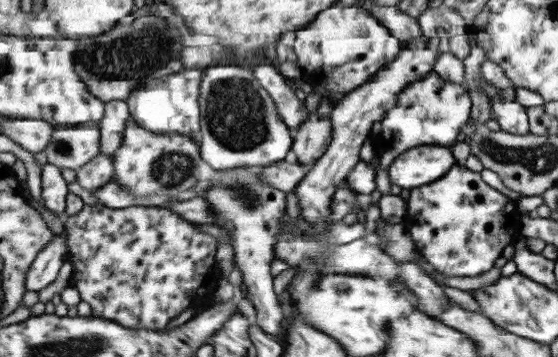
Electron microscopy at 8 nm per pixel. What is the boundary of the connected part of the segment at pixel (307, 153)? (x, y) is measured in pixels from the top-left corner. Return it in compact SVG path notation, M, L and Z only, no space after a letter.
M311 113L297 129L293 151L298 162L311 167L326 153L332 143L334 127L331 114Z

